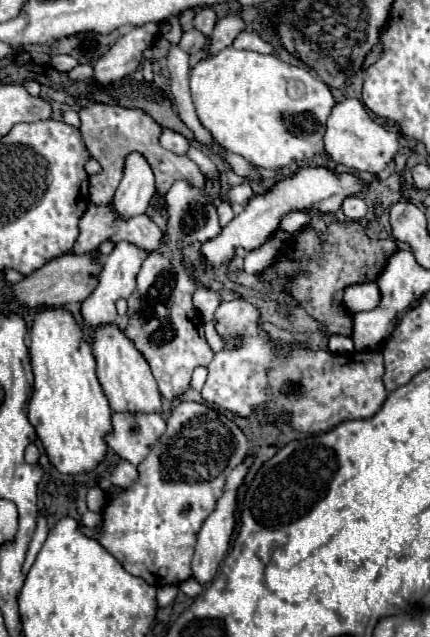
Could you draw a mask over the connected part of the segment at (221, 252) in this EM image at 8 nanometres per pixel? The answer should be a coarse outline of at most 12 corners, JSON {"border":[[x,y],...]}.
{"border":[[300,169],[252,197],[202,245],[208,267],[264,245],[280,217],[332,213],[364,187],[360,177]]}

